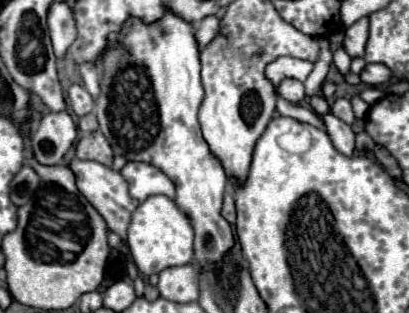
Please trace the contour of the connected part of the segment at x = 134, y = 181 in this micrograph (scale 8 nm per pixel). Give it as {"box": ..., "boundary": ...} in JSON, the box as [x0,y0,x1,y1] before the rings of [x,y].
{"box":[120,163,174,201],"boundary":[[[126,163],[120,173],[130,185],[130,195],[136,201],[144,201],[150,195],[160,195],[160,193],[170,199],[174,197],[174,183],[160,169],[154,169],[152,165]]]}

